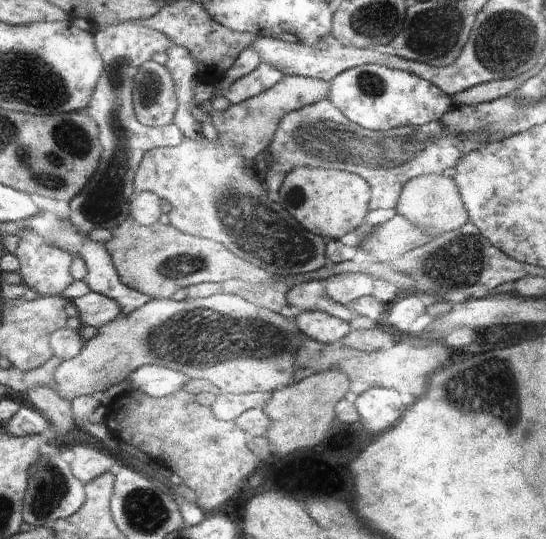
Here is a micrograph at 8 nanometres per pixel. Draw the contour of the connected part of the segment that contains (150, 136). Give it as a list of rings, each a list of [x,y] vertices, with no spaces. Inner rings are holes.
[[[120,22],[94,33],[94,41],[105,67],[96,82],[86,111],[99,127],[103,150],[94,175],[80,193],[69,201],[68,218],[79,230],[86,233],[94,228],[112,231],[129,217],[129,199],[135,192],[132,181],[147,151],[178,145],[184,141],[184,135],[172,123],[162,128],[150,128],[138,123],[133,106],[134,79],[138,68],[144,62],[154,59],[158,53],[166,52],[171,45],[164,33],[134,22]]]

